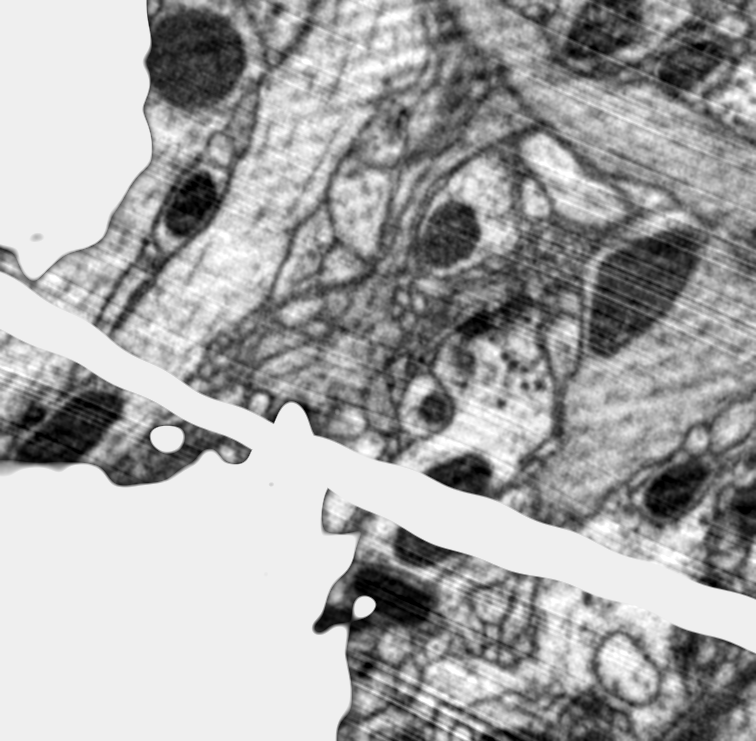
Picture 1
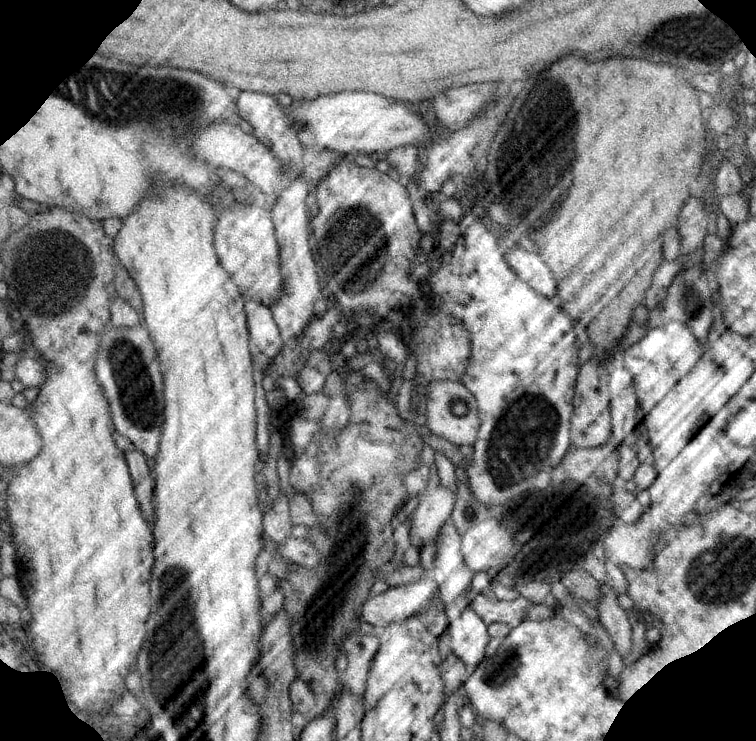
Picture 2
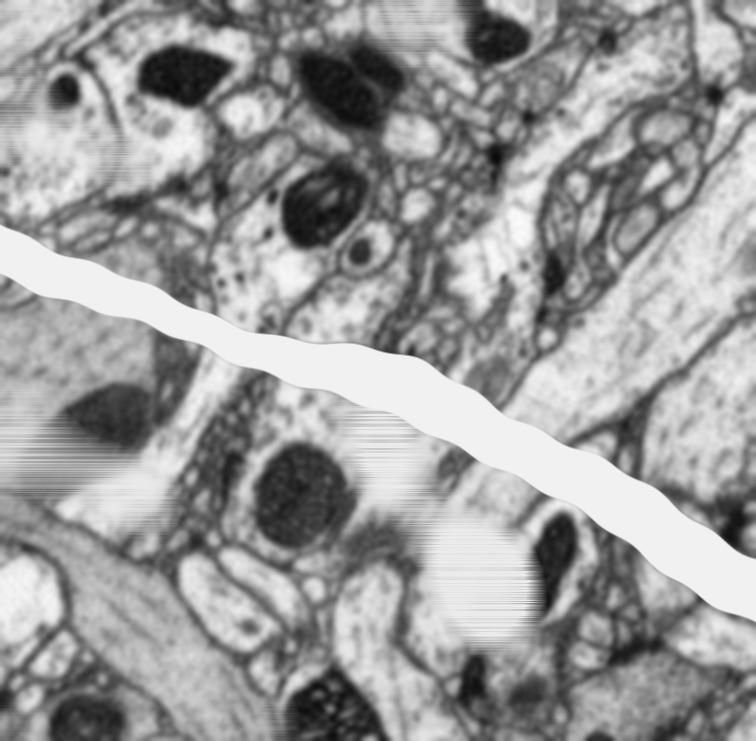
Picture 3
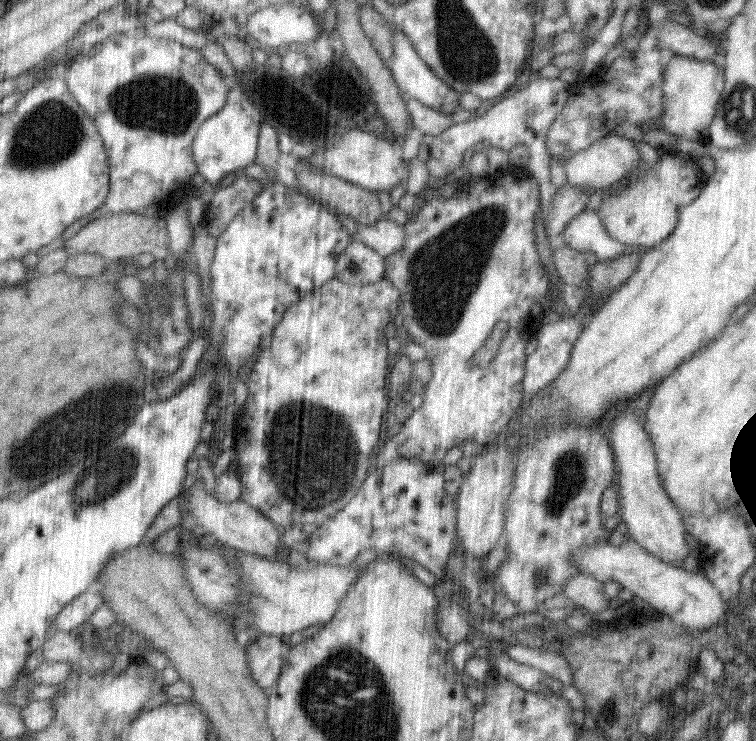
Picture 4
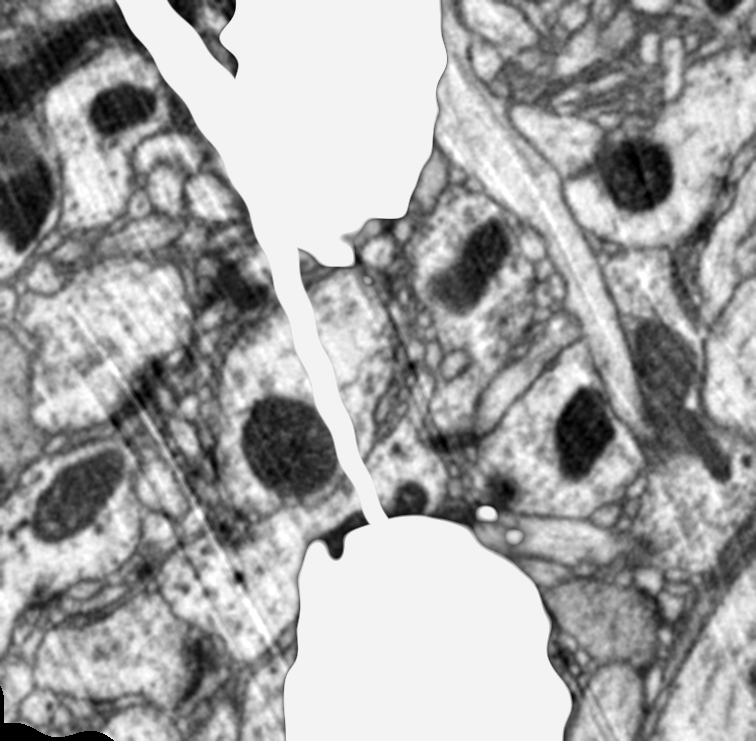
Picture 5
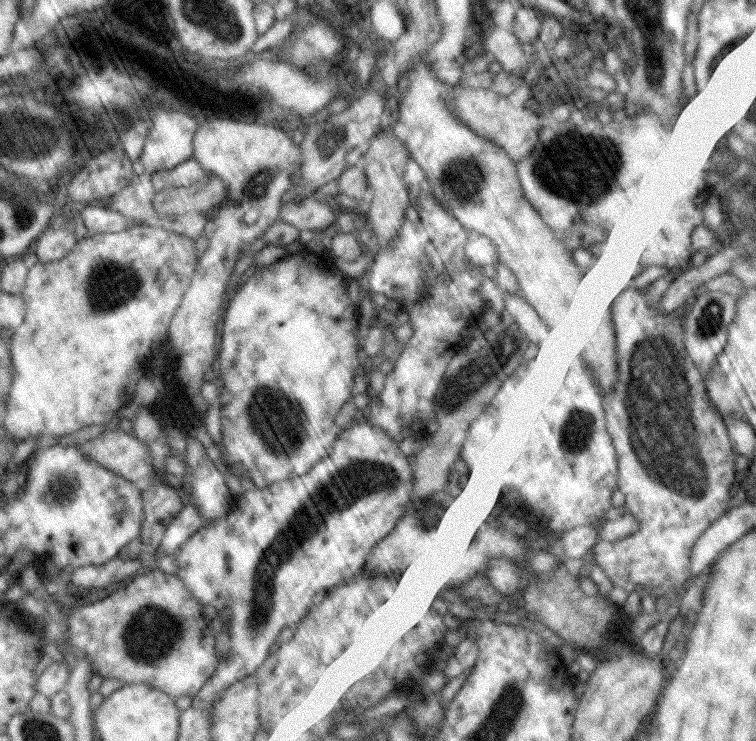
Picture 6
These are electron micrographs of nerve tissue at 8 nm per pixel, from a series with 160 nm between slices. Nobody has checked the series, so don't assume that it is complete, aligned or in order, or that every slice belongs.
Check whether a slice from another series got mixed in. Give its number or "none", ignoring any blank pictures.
none

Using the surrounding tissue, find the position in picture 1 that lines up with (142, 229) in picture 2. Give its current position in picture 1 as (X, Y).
(295, 88)

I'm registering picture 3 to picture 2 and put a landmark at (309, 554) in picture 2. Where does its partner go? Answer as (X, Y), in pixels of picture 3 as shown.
(570, 257)

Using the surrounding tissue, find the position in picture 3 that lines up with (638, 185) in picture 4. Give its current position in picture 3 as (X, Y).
(652, 155)

